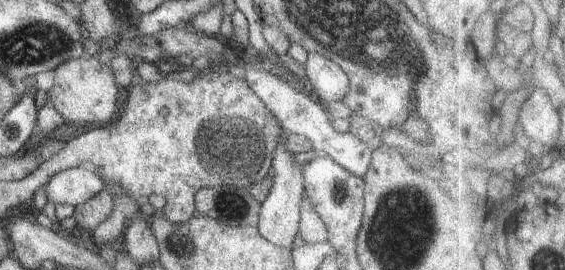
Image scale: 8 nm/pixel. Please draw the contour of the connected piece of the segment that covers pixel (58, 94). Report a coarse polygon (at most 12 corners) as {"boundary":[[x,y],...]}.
{"boundary":[[95,56],[59,64],[47,101],[66,122],[119,117],[121,89]]}

